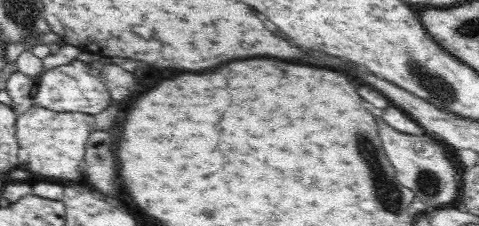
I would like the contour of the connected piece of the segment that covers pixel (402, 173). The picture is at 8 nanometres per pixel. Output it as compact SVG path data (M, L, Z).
M378 116L378 126L380 126L380 136L384 150L396 168L396 180L402 186L408 186L414 192L418 200L430 200L434 203L434 208L444 209L444 204L452 204L460 190L458 190L458 169L454 168L454 163L450 160L450 154L444 150L444 146L436 141L430 134L409 135L388 126L380 116Z

